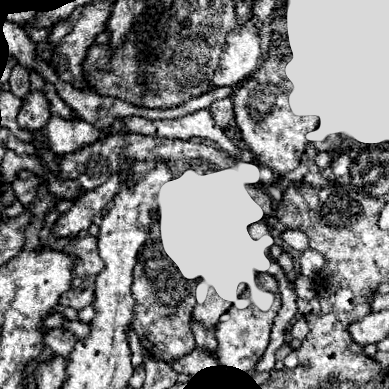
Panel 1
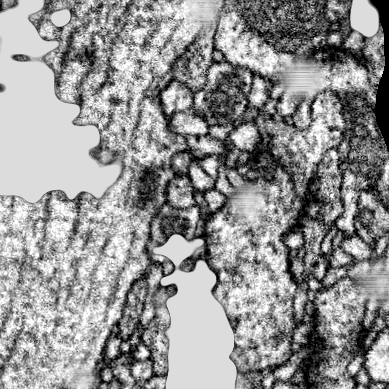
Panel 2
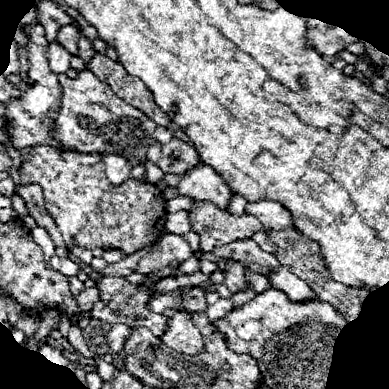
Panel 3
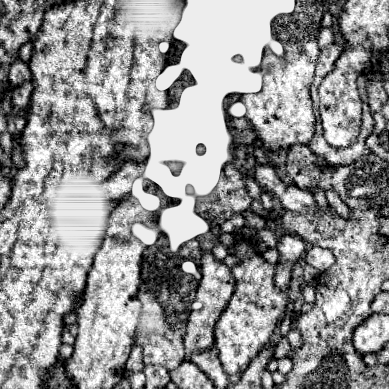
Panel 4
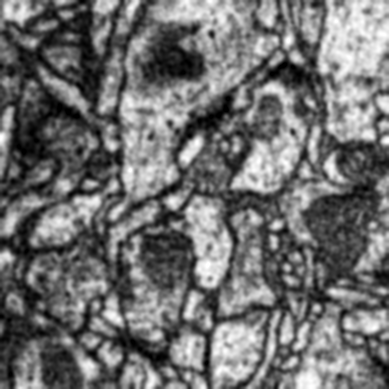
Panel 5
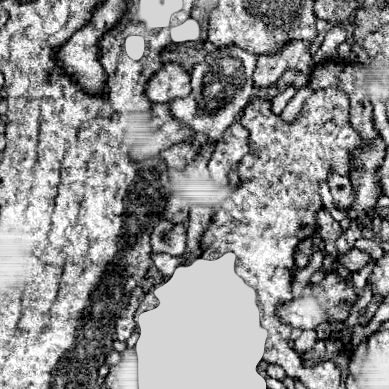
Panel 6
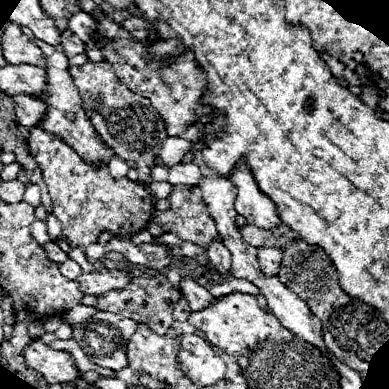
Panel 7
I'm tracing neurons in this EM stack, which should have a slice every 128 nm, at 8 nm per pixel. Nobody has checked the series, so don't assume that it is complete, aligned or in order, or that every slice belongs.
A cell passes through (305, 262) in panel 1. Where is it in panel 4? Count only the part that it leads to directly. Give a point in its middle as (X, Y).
(318, 257)

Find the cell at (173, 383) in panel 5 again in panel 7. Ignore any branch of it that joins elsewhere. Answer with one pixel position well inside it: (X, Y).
(17, 48)

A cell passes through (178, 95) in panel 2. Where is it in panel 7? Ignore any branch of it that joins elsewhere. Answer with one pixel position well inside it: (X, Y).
(253, 206)

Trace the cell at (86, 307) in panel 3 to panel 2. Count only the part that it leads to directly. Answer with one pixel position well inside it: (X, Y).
(359, 251)

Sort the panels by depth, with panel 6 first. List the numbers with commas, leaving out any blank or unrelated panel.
6, 2, 3, 7, 4, 1, 5

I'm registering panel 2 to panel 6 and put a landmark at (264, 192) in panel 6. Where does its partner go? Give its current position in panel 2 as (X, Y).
(265, 191)

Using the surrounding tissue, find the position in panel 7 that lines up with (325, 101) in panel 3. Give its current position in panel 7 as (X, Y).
(329, 114)

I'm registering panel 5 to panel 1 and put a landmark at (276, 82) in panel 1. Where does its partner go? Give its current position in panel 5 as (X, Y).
(278, 81)

